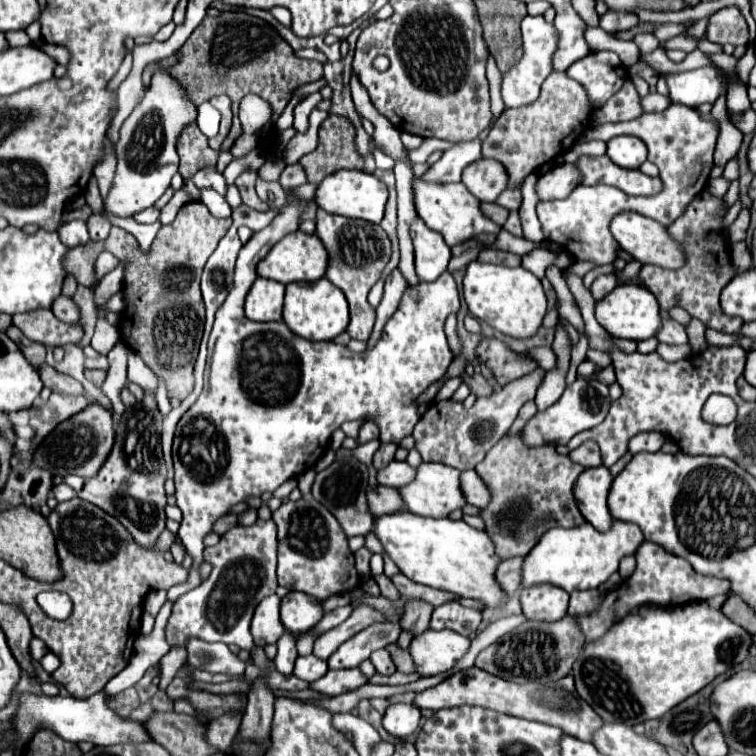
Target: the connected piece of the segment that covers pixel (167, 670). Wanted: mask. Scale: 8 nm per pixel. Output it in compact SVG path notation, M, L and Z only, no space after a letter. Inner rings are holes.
M171 647L170 651L161 658L159 690L166 690L178 670L187 661L187 651L184 647Z

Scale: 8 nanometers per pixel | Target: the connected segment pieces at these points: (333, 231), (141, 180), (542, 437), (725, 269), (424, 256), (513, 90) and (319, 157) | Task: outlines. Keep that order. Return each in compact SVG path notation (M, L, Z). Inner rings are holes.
M317 210L317 236L329 252L331 266L327 266L325 276L343 290L351 308L351 322L347 326L347 334L353 340L367 342L375 324L375 308L367 302L367 294L381 278L383 268L391 258L391 242L379 224L327 214L325 210Z
M155 72L151 78L151 88L143 102L131 112L119 130L117 152L117 172L111 182L109 194L103 200L103 214L91 214L87 220L87 230L91 240L105 240L111 230L109 216L135 216L137 212L153 206L163 192L169 188L173 174L179 168L177 140L183 126L189 126L197 118L197 106L187 98L179 80L169 72Z
M577 378L573 384L569 384L563 392L563 396L549 406L543 412L537 412L521 430L521 438L523 442L527 442L527 446L543 446L543 444L567 444L575 434L589 430L597 424L601 424L609 412L611 406L611 398L609 398L609 388L605 384L601 384L599 380L585 380L585 378Z
M703 190L691 202L687 212L669 226L669 234L677 242L681 242L683 248L685 248L687 264L679 270L643 266L639 276L633 280L633 284L641 278L645 282L645 286L655 294L655 298L659 300L659 306L663 310L669 310L673 306L681 306L693 318L699 318L707 328L715 328L715 330L731 334L731 332L741 330L743 320L723 314L723 310L719 306L721 290L737 274L737 268L731 262L729 242L727 242L727 238L723 238L723 218L725 218L725 214L727 214L727 206L725 206L723 198L715 198L707 190Z
M421 218L411 224L411 238L415 244L415 270L421 282L433 282L447 270L451 260L451 248L443 236L425 226Z
M527 15L521 22L521 34L525 54L523 54L523 58L517 66L513 66L507 74L503 74L501 94L503 94L505 108L517 108L517 106L525 106L525 104L535 102L537 96L539 96L543 80L553 72L551 56L557 48L557 30L555 30L555 26L545 22L543 16Z
M335 116L333 128L331 124L323 126L321 140L327 142L319 144L315 154L305 154L301 158L301 166L305 168L307 182L319 184L325 176L341 168L363 170L363 158L355 148L355 126L347 118Z

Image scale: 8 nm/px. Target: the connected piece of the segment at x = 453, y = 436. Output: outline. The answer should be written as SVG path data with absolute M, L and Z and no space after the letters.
M537 368L531 374L525 374L523 378L517 378L515 382L499 388L495 394L477 398L469 410L453 400L431 404L427 414L417 422L413 430L413 438L417 442L415 448L419 450L423 462L441 462L457 470L475 468L485 458L485 454L507 434L521 406L535 398L535 392L541 386L543 378L545 370Z

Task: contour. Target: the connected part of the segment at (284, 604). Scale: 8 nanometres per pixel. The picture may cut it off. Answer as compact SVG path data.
M289 592L281 598L281 620L283 628L291 634L303 634L311 630L323 618L323 608L317 600L303 592Z

